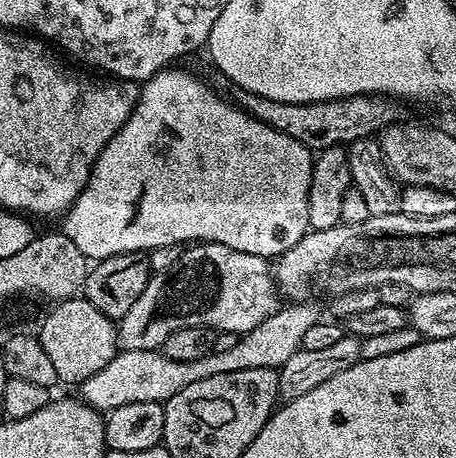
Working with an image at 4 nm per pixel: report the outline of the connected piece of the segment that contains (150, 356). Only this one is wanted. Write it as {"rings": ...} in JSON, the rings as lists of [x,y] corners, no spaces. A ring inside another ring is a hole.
{"rings":[[[309,299],[303,302],[286,303],[262,324],[257,324],[251,333],[242,335],[229,351],[217,352],[210,351],[207,356],[199,357],[198,360],[191,361],[175,361],[171,360],[165,354],[158,350],[151,349],[120,349],[111,362],[107,364],[102,371],[97,372],[94,376],[88,377],[79,386],[79,396],[82,401],[94,407],[98,412],[108,412],[124,406],[124,404],[135,404],[140,401],[152,401],[164,403],[170,399],[175,393],[187,388],[189,384],[195,384],[198,380],[205,380],[210,376],[219,376],[223,372],[242,371],[244,368],[261,368],[271,367],[280,369],[287,360],[300,349],[304,333],[312,327],[312,325],[324,321],[325,306],[320,299]]]}

